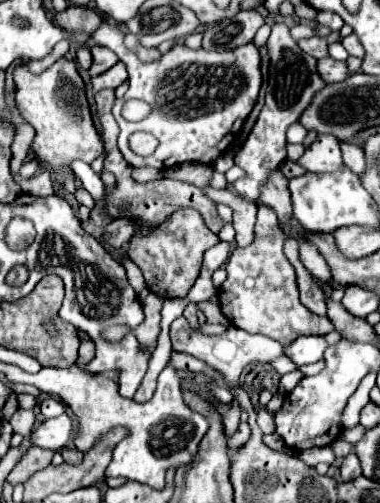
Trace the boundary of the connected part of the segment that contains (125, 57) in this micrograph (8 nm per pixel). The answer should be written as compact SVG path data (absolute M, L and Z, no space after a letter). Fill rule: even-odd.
M102 21L100 27L92 33L92 39L96 45L112 49L130 73L130 89L122 99L116 99L112 113L120 127L118 149L132 167L148 165L156 169L170 169L186 161L214 165L216 157L220 157L224 149L236 139L240 127L252 113L252 107L258 99L262 85L262 59L254 43L246 43L232 51L194 51L184 43L178 43L158 61L144 63L124 45L124 33L106 21ZM128 99L142 99L150 103L154 107L152 115L140 123L128 123L120 117L122 105ZM136 131L146 131L158 137L160 143L152 155L140 157L130 149L128 139Z

